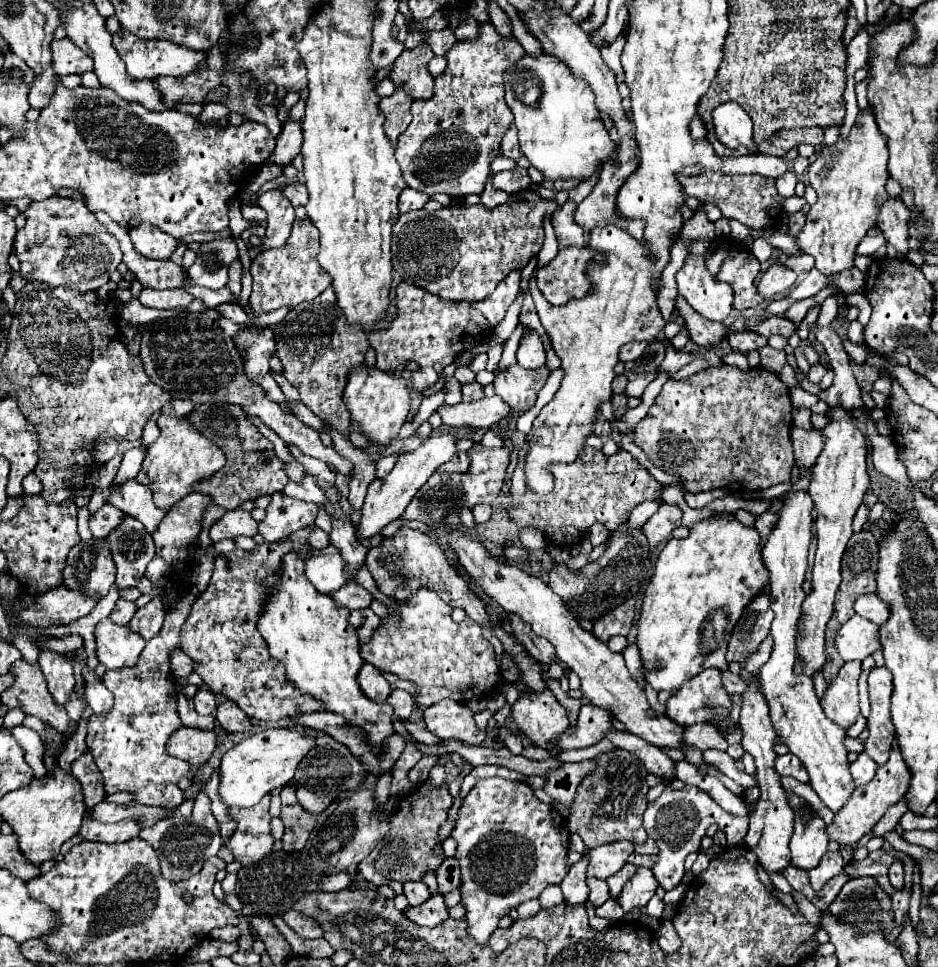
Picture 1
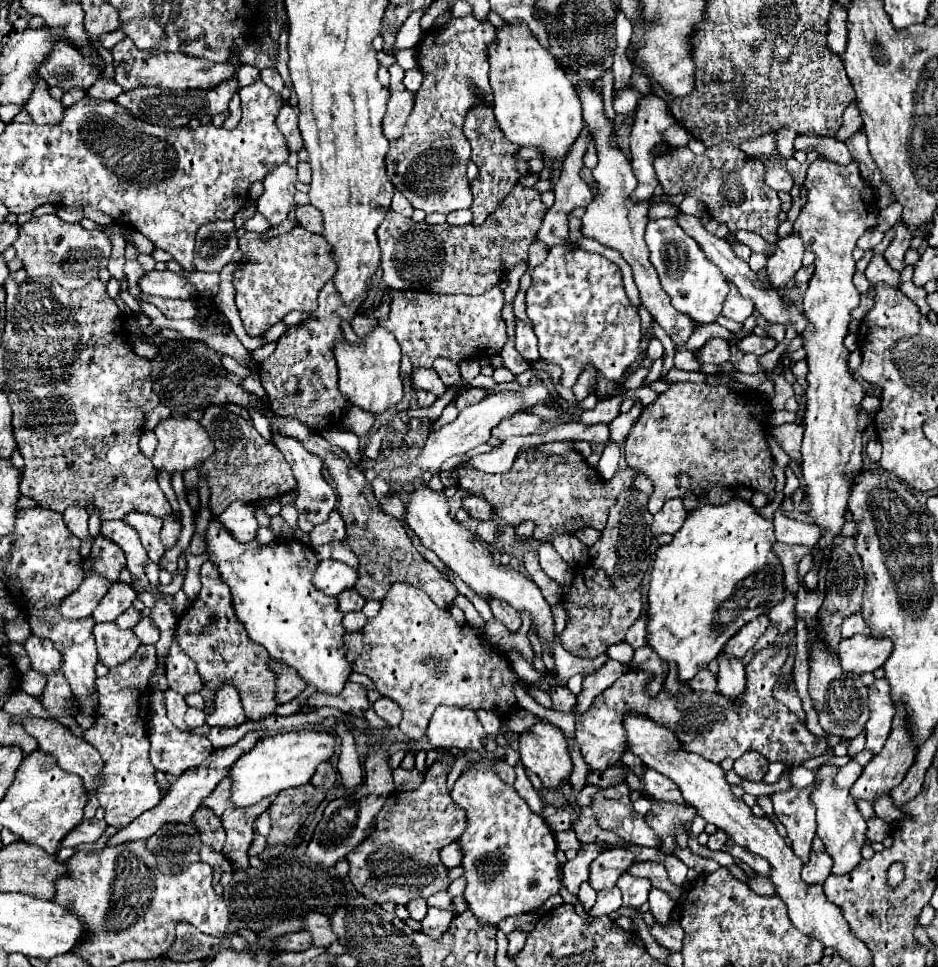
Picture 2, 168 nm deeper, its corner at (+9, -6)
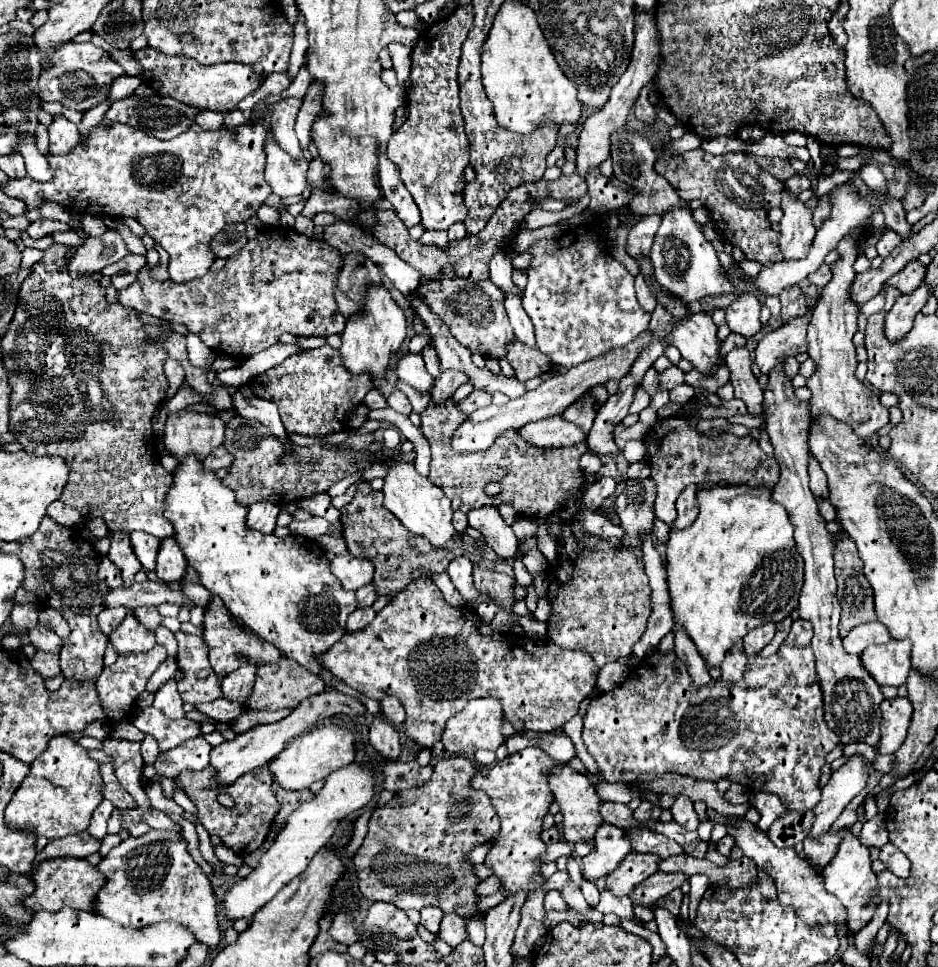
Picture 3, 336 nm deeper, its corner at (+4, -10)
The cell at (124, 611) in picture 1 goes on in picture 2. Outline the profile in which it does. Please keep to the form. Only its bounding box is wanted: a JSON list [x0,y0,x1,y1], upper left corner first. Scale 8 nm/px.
[115,606,141,628]

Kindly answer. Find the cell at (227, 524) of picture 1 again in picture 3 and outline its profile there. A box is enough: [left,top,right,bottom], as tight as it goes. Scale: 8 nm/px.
[248,502,280,534]

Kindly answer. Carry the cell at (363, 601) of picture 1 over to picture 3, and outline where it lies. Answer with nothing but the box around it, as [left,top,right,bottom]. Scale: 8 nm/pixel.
[356,584,376,608]

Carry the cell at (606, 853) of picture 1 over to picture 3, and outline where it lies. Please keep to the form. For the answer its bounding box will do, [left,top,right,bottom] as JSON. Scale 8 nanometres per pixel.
[608,852,660,896]

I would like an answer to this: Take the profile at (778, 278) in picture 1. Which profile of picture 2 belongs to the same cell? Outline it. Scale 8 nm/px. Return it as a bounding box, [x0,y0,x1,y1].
[765,234,805,288]

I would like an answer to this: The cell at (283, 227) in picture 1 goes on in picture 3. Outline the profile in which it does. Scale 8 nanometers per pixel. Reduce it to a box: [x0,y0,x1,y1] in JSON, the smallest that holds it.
[264,138,308,198]

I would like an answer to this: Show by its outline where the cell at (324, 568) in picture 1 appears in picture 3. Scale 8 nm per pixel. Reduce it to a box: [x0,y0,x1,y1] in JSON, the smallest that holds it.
[332,550,374,590]

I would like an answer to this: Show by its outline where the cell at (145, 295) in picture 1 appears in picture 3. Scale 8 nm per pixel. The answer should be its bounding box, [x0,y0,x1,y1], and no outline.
[118,228,346,358]

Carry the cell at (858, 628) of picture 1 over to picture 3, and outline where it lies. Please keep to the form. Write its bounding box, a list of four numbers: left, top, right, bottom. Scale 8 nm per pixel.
[862,640,910,688]

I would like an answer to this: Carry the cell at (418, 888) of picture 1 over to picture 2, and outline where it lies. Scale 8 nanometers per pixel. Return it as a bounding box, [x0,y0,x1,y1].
[405,898,427,920]

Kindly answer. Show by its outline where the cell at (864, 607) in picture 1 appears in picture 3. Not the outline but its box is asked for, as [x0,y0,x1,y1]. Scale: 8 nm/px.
[842,622,890,656]

